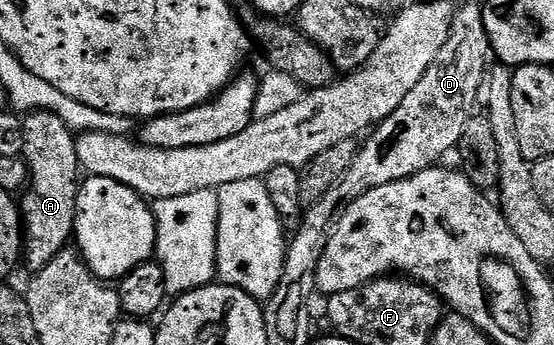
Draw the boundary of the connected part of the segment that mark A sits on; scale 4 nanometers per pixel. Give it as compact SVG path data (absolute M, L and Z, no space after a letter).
M29 112L23 117L24 150L22 159L28 165L28 183L18 207L22 217L22 260L29 273L36 273L61 249L69 247L76 231L76 203L82 183L76 136L56 112Z

